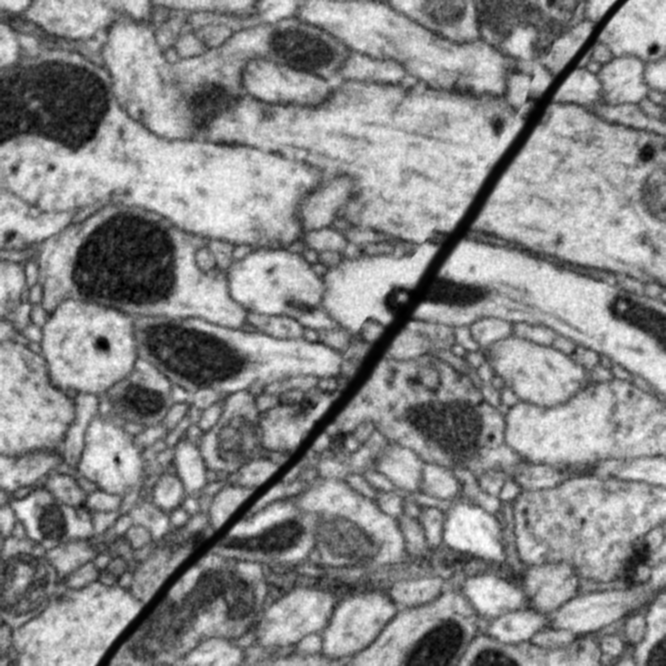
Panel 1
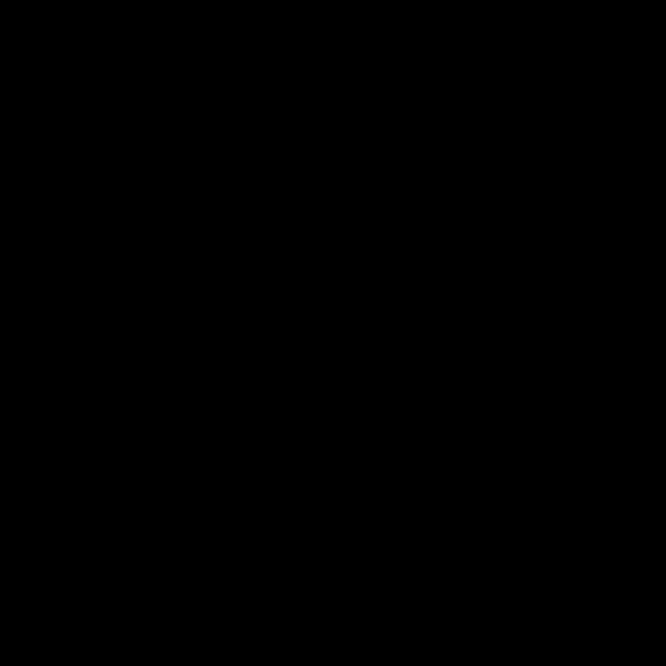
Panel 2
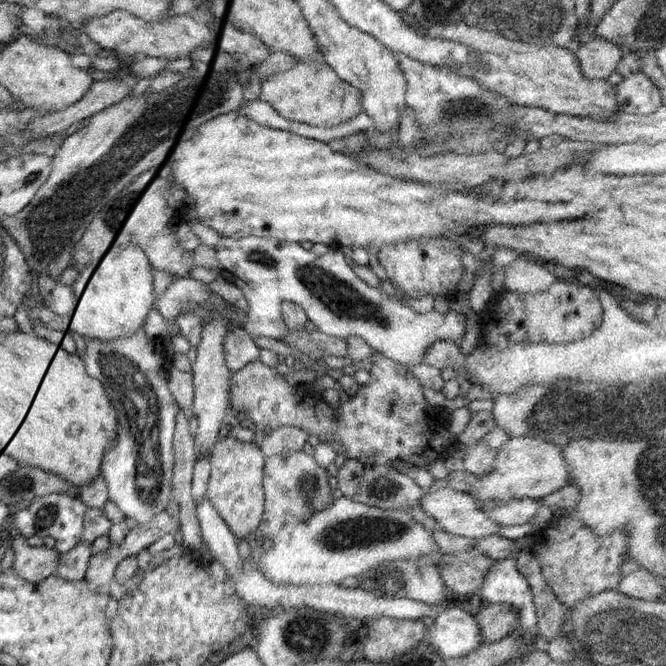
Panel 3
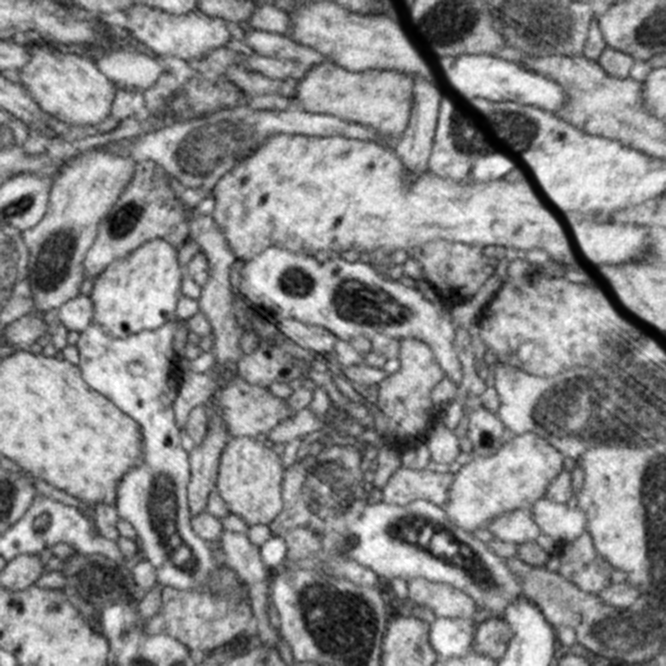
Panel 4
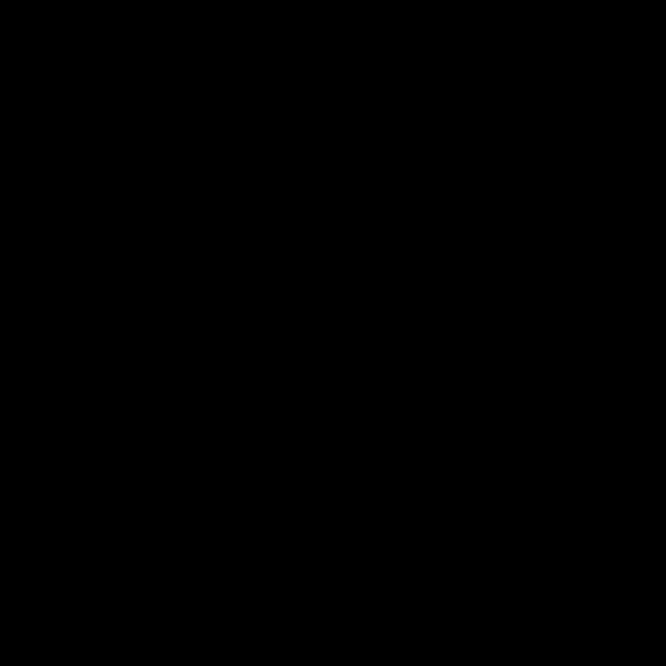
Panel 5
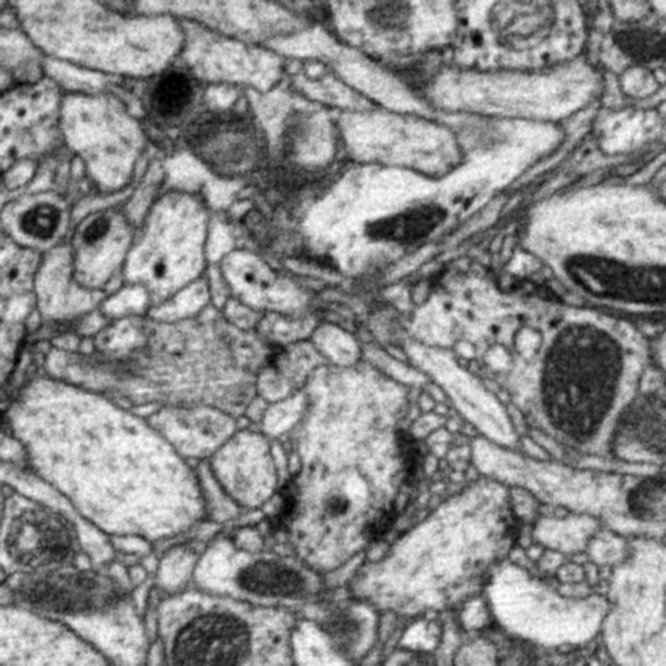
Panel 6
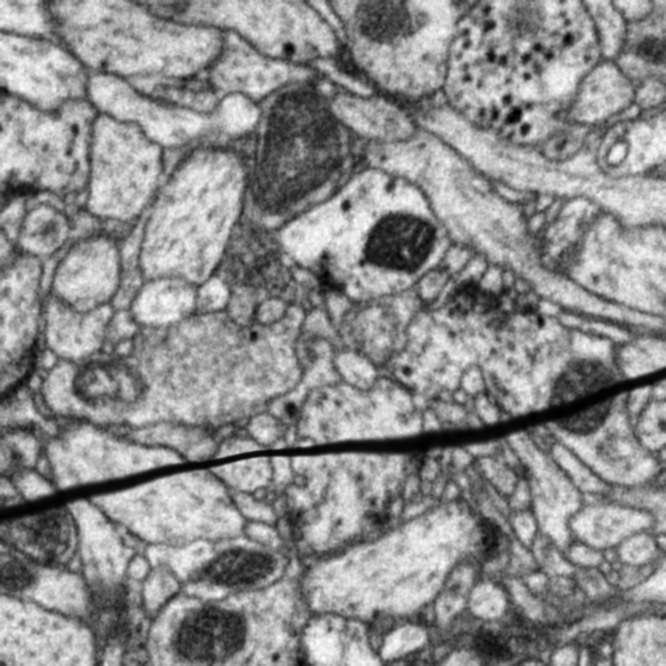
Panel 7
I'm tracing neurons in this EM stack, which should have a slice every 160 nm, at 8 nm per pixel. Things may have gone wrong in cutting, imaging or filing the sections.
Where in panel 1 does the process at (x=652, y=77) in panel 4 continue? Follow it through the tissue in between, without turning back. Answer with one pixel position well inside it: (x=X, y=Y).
(x=623, y=84)

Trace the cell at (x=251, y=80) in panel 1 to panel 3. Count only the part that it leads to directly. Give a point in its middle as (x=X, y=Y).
(x=312, y=94)

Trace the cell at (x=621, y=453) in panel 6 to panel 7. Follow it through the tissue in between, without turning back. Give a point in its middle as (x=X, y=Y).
(x=657, y=426)

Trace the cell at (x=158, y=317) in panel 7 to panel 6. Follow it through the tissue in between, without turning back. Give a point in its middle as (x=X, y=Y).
(x=128, y=301)

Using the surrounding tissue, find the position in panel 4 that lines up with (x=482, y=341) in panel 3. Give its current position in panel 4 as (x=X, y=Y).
(x=496, y=329)

